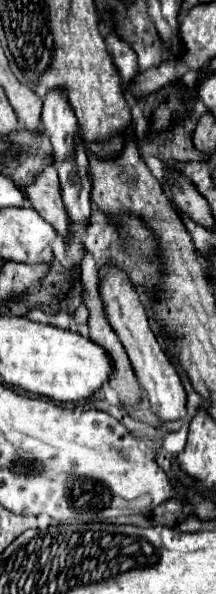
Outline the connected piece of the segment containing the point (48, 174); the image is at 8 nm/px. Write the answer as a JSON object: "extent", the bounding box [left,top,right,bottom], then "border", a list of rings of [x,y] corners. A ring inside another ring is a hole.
{"extent":[24,166,68,240],"border":[[[48,166],[24,190],[28,192],[28,198],[34,206],[34,210],[44,220],[48,220],[48,224],[52,224],[54,230],[66,240],[66,236],[68,236],[68,216],[66,216],[66,210],[64,210],[64,204],[62,204],[56,170],[52,170],[52,166]]]}

